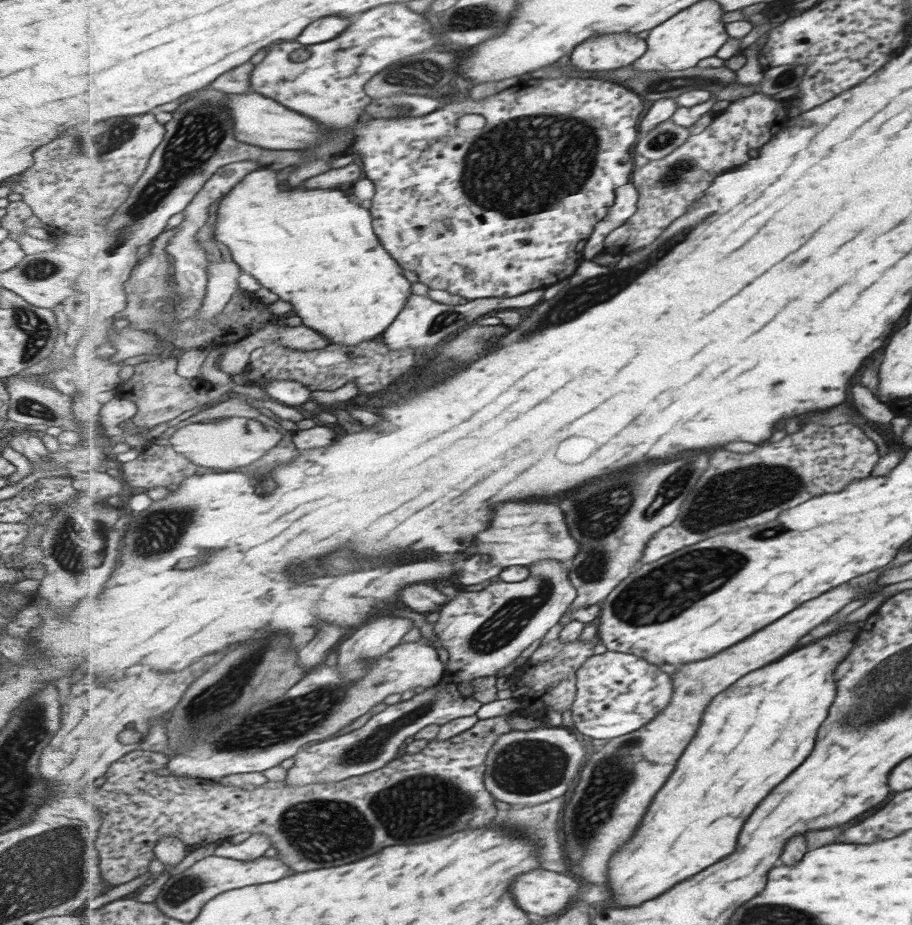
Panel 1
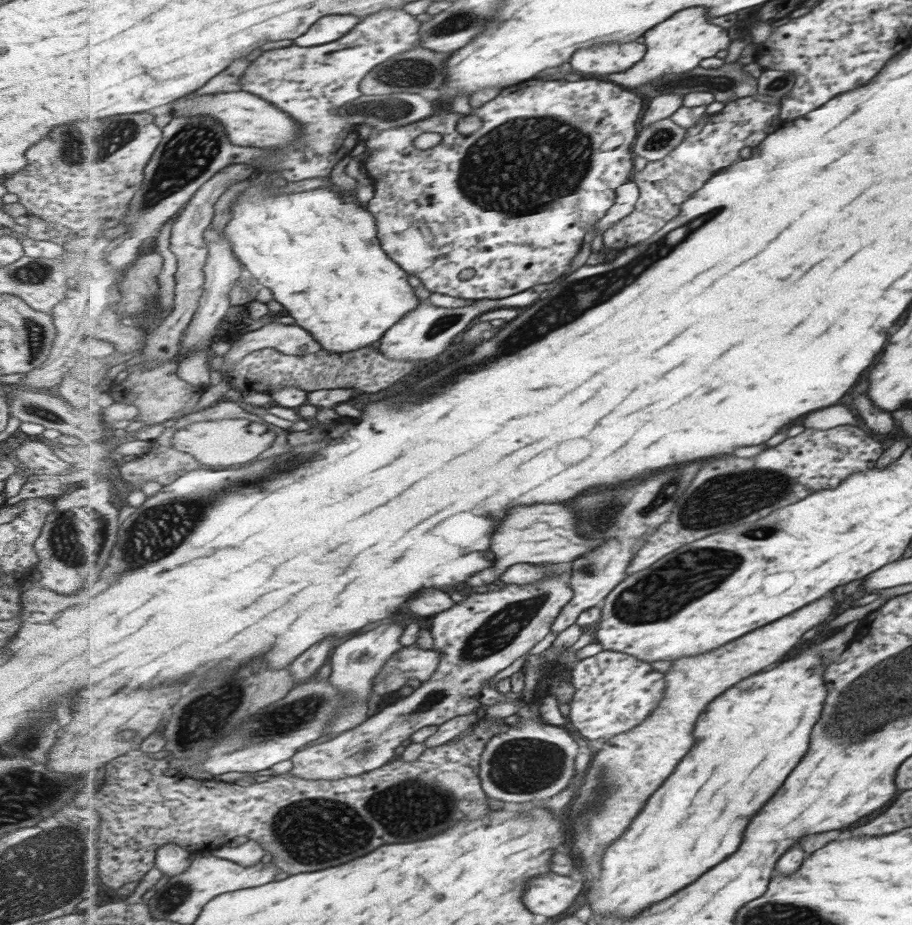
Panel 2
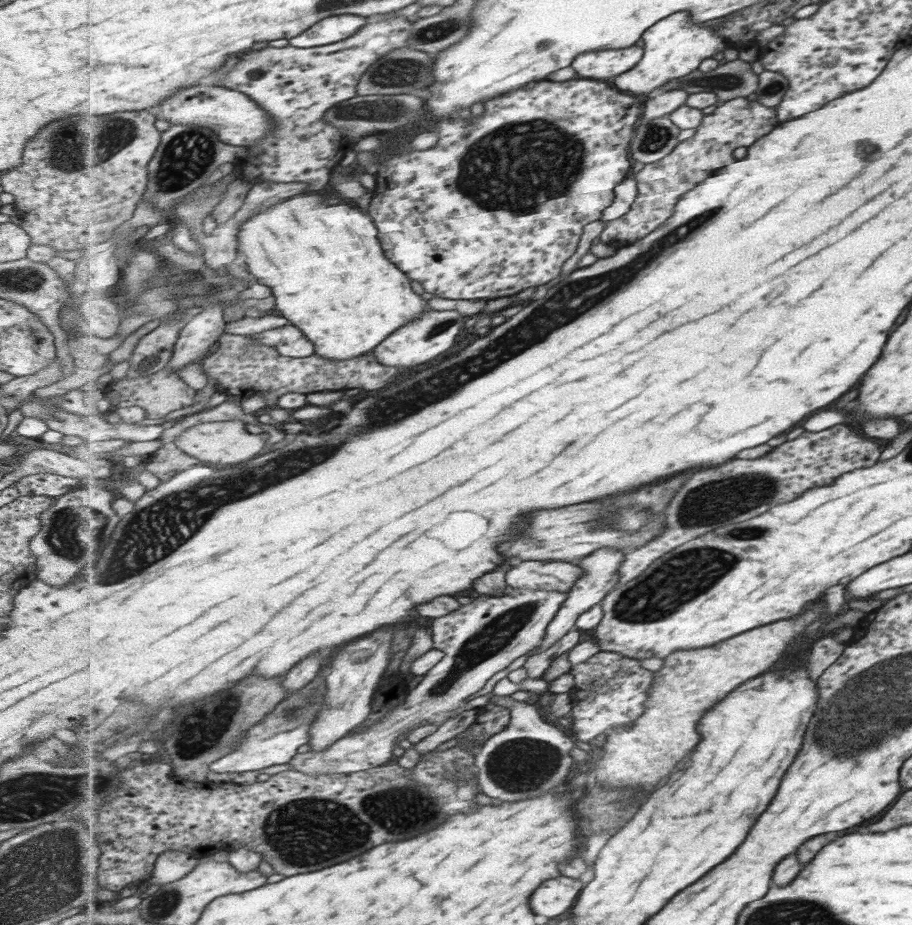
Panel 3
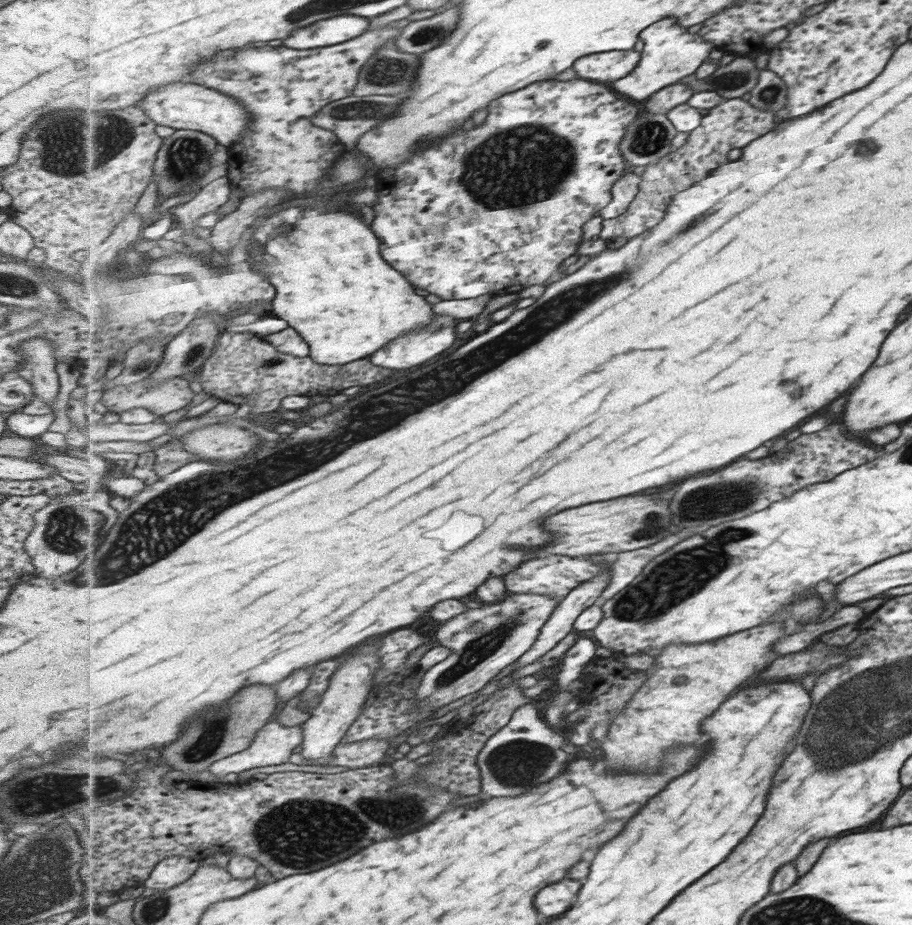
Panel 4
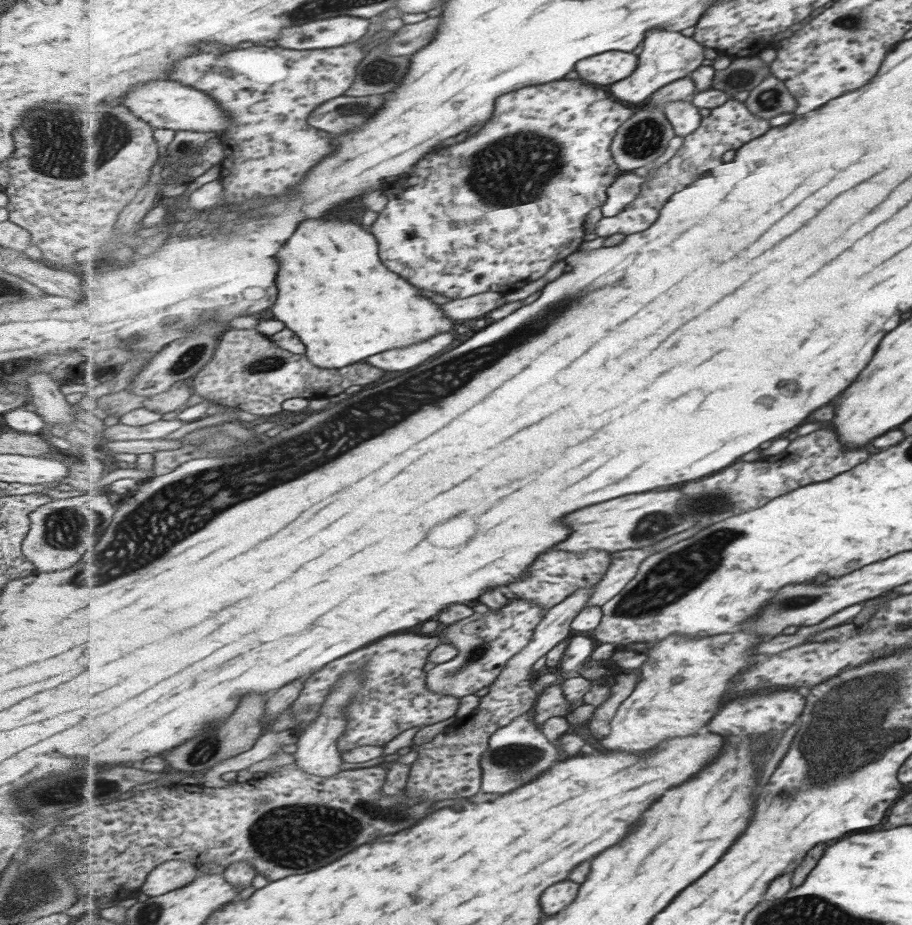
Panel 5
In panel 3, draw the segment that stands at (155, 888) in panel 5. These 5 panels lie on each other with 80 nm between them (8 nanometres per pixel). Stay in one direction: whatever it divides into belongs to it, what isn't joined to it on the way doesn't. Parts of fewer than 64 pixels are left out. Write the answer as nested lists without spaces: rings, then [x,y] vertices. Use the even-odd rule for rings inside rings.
[[[167,851],[156,862],[151,885],[162,887],[165,884],[177,883],[199,866],[200,860],[185,852]]]

